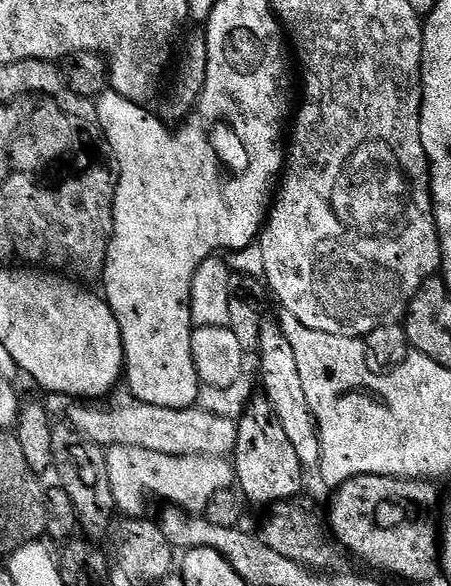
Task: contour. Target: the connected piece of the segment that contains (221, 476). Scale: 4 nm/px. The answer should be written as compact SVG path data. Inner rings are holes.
M110 446L105 450L105 465L110 474L111 492L114 493L116 509L125 514L139 513L145 506L144 498L148 494L154 494L155 497L162 498L162 503L179 506L191 515L200 515L215 492L228 490L235 482L235 471L232 461L228 457L212 458L202 454L164 454L134 446Z

